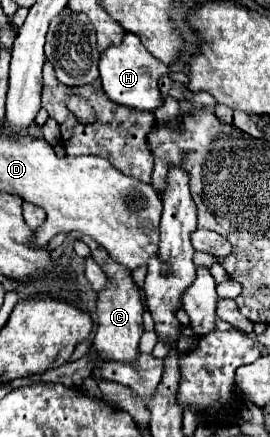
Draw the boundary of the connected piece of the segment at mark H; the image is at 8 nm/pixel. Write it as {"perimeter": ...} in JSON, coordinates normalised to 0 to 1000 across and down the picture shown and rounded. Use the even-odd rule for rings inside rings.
{"perimeter":[[[485,73],[463,78],[448,105],[411,105],[367,137],[367,169],[396,224],[441,243],[470,243],[515,256],[567,256],[581,243],[604,238],[589,215],[589,178],[619,165],[626,156],[589,142]]]}

